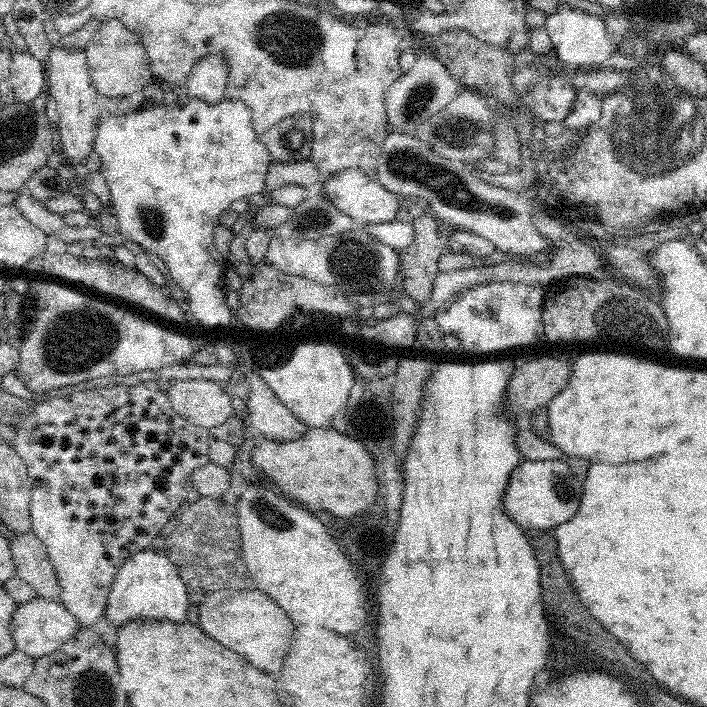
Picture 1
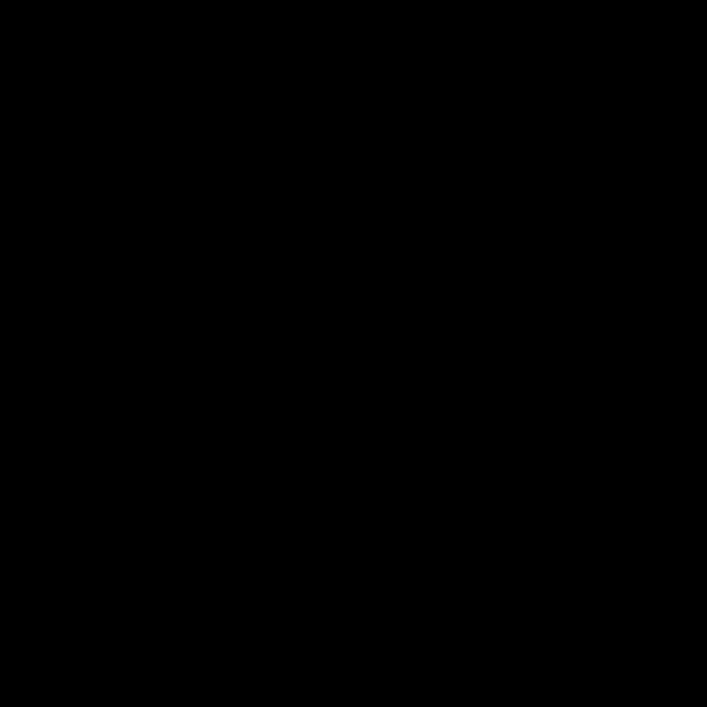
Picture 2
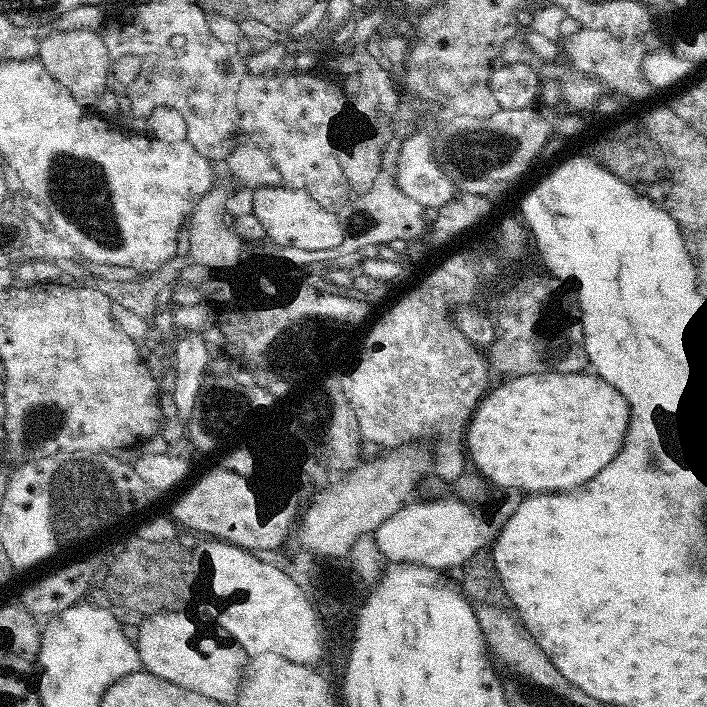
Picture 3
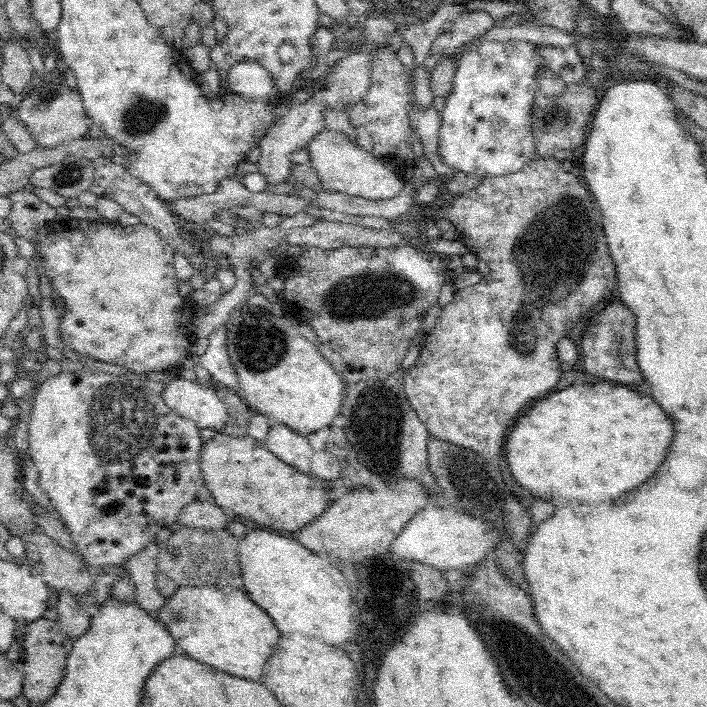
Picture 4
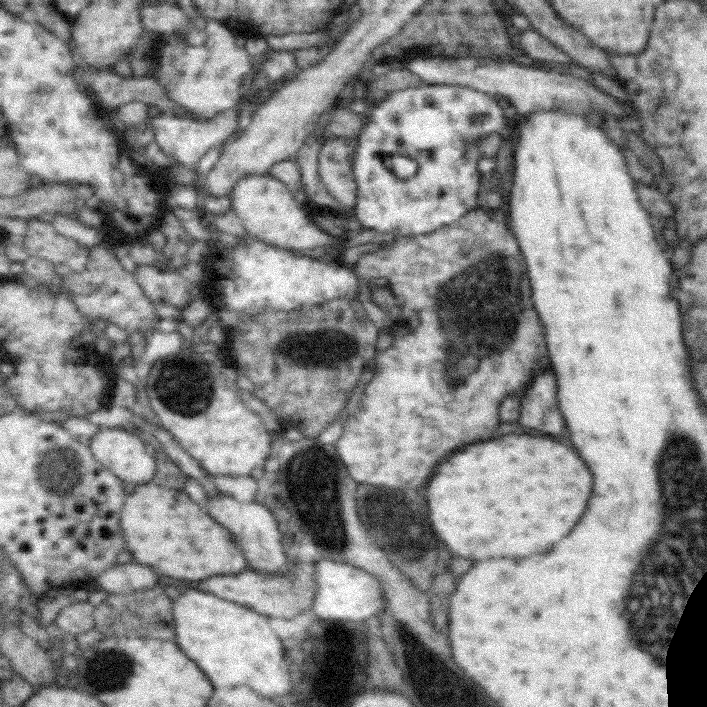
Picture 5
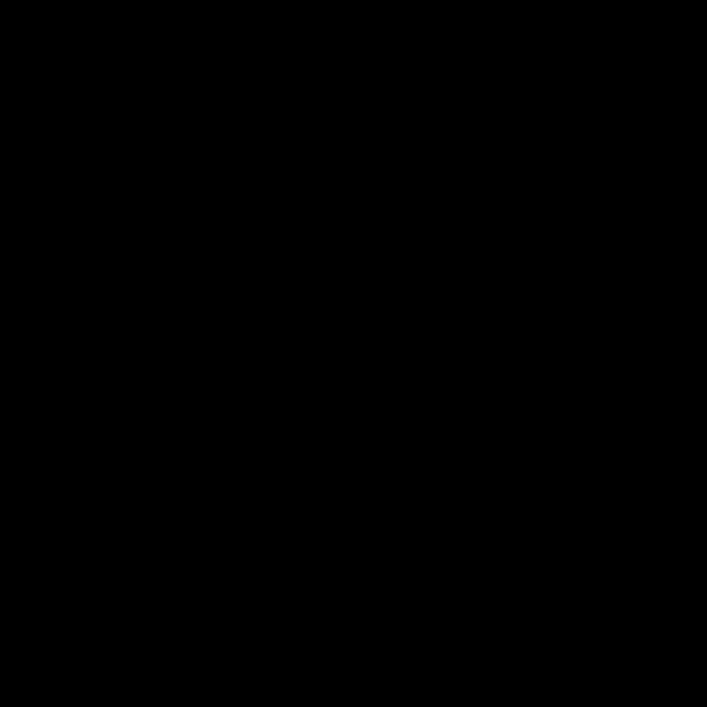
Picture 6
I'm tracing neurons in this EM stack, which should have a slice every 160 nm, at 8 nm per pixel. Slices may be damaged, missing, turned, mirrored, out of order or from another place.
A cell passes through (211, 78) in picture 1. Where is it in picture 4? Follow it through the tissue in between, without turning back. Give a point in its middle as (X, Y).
(249, 80)

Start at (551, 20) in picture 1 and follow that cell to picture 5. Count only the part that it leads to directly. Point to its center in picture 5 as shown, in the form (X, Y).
(437, 125)

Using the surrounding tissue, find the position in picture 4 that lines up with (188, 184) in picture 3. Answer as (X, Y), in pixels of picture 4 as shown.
(258, 128)

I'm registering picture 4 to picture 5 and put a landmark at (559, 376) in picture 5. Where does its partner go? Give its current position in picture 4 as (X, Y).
(626, 333)

